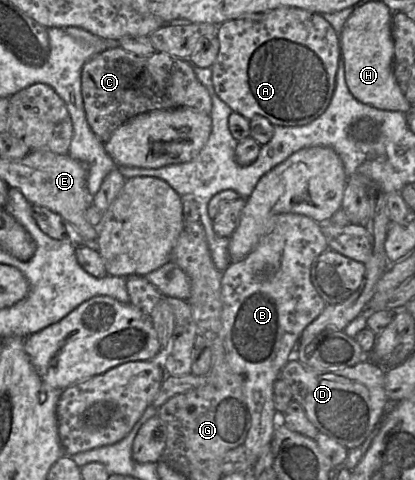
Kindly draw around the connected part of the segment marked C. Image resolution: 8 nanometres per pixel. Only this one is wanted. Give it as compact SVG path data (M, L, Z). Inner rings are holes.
M121 47L105 50L84 64L81 85L86 119L92 131L103 143L108 142L114 131L129 119L153 110L189 107L211 115L211 96L198 79L194 65L187 59L162 52L138 56Z

